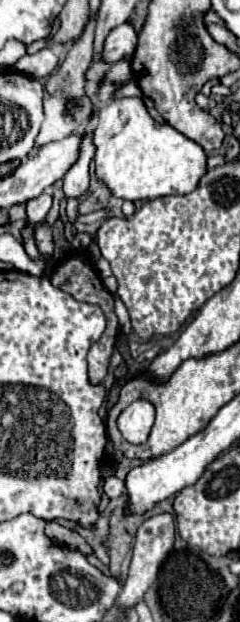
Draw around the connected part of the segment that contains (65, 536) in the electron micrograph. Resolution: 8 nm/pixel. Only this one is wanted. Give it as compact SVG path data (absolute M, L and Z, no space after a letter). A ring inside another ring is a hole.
M48 521L48 523L46 523L46 535L48 535L52 541L56 541L56 543L60 543L60 545L66 545L66 547L70 547L70 549L76 549L76 551L80 551L80 553L84 553L84 555L90 555L90 553L92 553L90 545L88 545L76 531L66 529L66 527L58 525L56 521Z

